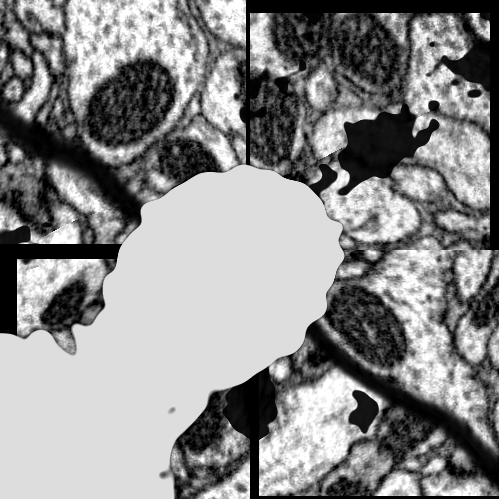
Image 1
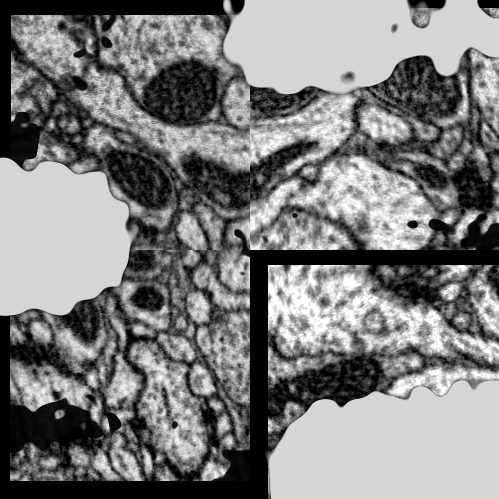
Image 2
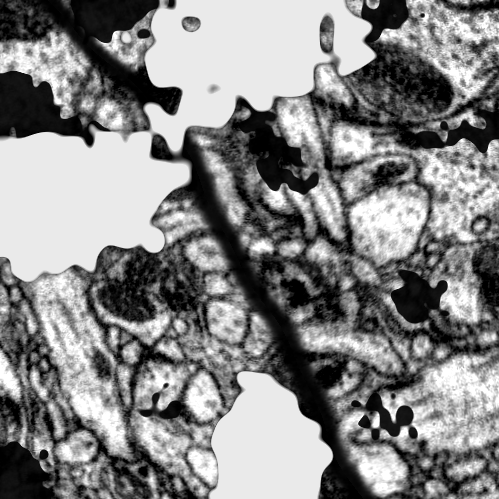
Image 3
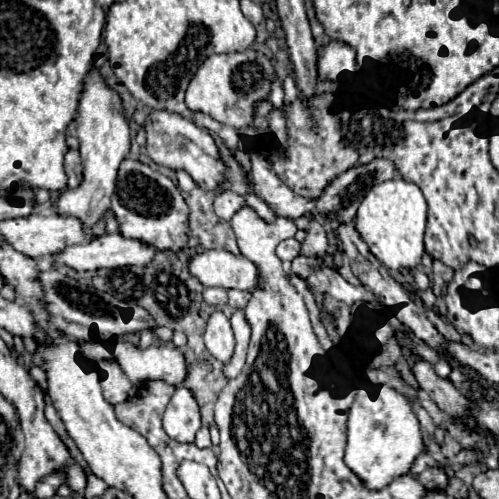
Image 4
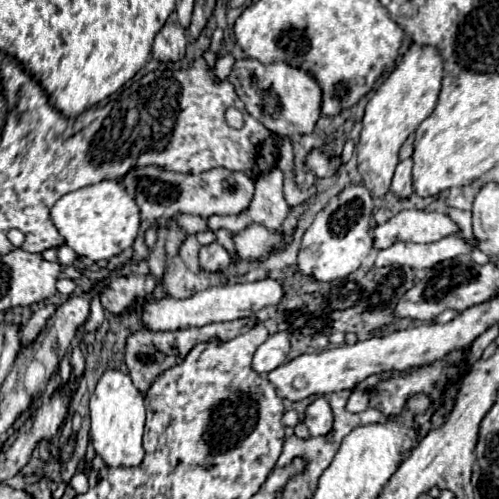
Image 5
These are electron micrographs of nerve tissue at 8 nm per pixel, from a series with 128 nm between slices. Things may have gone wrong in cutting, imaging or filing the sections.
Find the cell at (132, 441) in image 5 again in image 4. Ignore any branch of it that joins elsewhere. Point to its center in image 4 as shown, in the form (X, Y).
(385, 438)

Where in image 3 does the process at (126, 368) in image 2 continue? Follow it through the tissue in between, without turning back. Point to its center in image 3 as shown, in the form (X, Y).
(80, 447)

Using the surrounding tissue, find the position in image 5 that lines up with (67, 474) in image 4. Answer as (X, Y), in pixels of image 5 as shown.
(423, 476)

